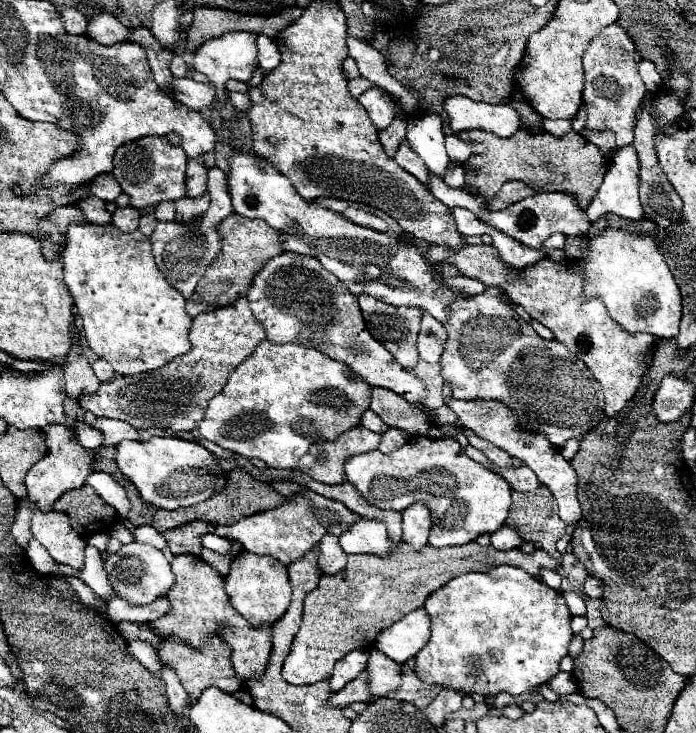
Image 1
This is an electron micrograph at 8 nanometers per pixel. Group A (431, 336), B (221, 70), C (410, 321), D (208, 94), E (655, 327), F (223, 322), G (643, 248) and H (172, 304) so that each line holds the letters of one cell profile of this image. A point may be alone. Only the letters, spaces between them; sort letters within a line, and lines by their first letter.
A
B
C
D
E G
F
H

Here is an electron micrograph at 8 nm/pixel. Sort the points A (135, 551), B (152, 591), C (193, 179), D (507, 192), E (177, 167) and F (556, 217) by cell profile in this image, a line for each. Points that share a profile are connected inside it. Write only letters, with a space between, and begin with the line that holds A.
A B
C
D
E
F

